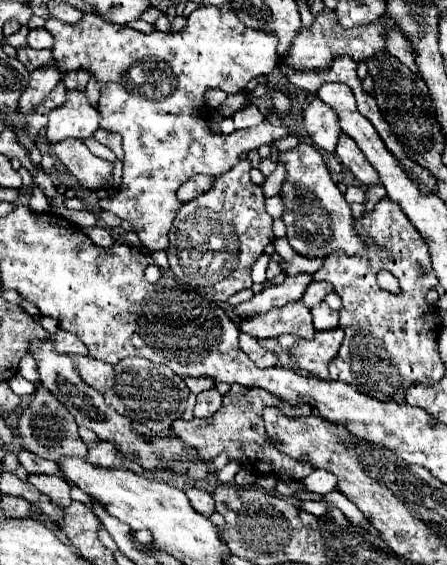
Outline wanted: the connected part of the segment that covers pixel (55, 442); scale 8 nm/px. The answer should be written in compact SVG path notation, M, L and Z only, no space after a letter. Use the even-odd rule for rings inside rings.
M42 383L36 385L34 401L26 411L22 411L16 431L18 431L18 437L22 439L22 447L44 459L58 461L60 457L66 457L66 455L86 457L86 445L78 435L76 421L72 419L70 411Z

